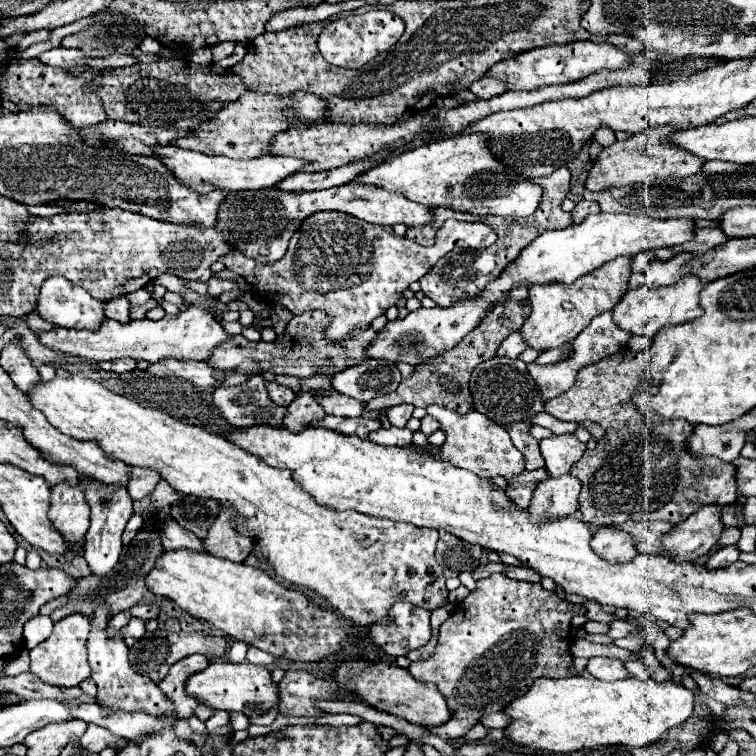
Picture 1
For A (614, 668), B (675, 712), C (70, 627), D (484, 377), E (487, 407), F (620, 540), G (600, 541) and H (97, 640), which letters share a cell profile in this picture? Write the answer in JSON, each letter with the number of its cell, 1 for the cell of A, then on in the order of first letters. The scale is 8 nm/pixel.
{"A":1,"B":2,"C":3,"D":4,"E":4,"F":5,"G":5,"H":6}

